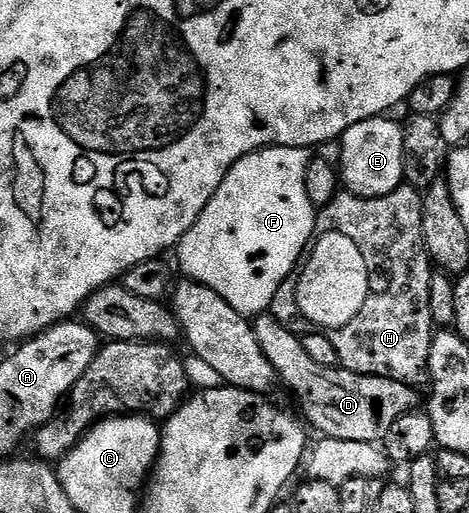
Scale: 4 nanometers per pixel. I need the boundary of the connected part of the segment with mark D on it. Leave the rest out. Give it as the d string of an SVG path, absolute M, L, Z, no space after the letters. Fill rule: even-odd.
M270 315L259 316L262 318L253 322L256 339L260 343L264 355L268 355L268 363L272 363L272 367L276 367L279 382L283 386L287 385L298 396L298 401L302 404L303 414L301 413L301 416L305 418L313 432L315 429L318 435L332 439L378 443L386 436L388 427L392 427L392 423L396 423L396 419L400 415L415 412L417 405L414 404L418 401L417 395L414 394L417 393L415 386L405 385L387 377L365 377L341 367L320 367L320 363L315 363L309 357L308 351L304 351L302 337L299 334L296 335L292 330L285 329L276 318L266 316Z

